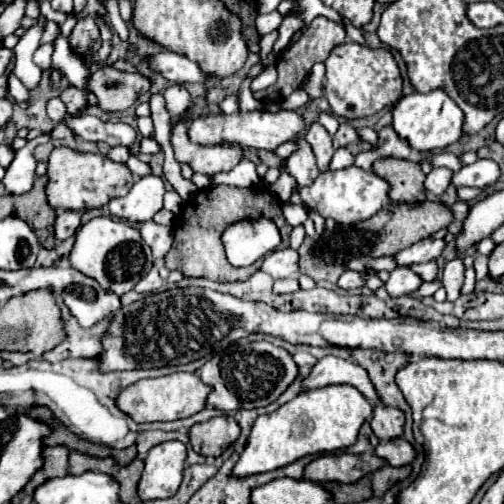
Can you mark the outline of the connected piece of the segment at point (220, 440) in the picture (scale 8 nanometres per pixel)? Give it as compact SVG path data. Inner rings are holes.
M222 415L222 417L212 417L204 423L196 423L190 427L190 445L196 453L208 457L218 457L220 453L224 453L228 449L228 445L232 445L238 435L240 435L240 427L234 419Z

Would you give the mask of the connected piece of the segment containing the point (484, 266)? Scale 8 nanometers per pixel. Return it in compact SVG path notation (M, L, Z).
M486 255L474 257L474 271L476 271L476 279L488 279L488 257Z

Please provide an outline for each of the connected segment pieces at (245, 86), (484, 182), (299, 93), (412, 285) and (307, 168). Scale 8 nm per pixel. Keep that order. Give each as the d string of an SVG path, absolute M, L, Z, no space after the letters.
M248 79L242 81L240 93L242 93L242 95L240 95L240 109L242 109L244 113L250 113L250 111L262 111L262 109L264 109L264 105L252 97L250 81L248 81Z
M478 159L472 165L464 165L452 177L454 187L488 187L500 177L500 167L492 159Z
M296 89L296 93L292 93L290 97L286 97L286 99L282 101L282 109L292 109L292 111L296 111L296 109L300 109L308 99L310 99L310 97L306 95L304 89Z
M396 267L384 285L390 297L402 297L416 291L422 285L422 277L412 273L408 267Z
M298 139L298 151L286 159L286 173L290 173L300 187L312 183L320 175L314 153L304 139Z

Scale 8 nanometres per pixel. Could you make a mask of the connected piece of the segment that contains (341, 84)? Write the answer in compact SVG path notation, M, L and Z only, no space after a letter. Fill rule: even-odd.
M344 43L332 51L324 65L326 65L324 97L328 99L330 109L336 117L344 119L368 117L400 99L402 77L392 53L386 49L374 51L366 45Z

